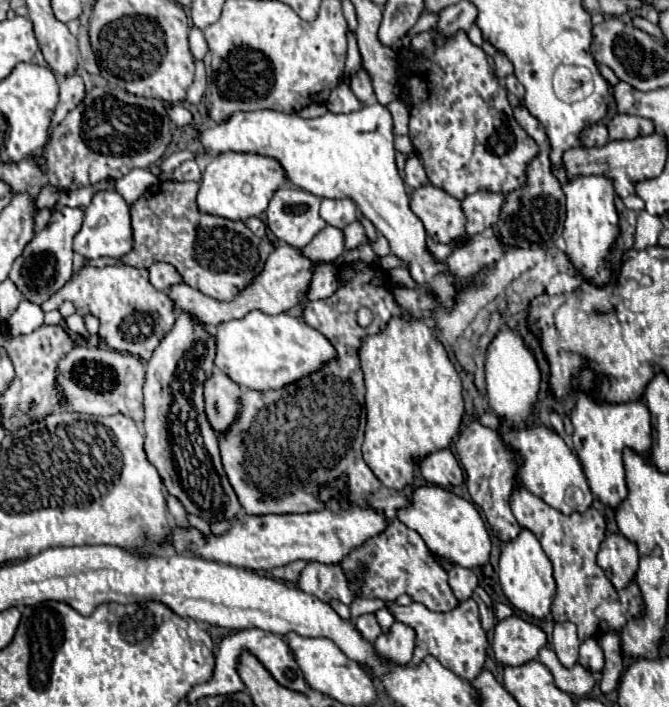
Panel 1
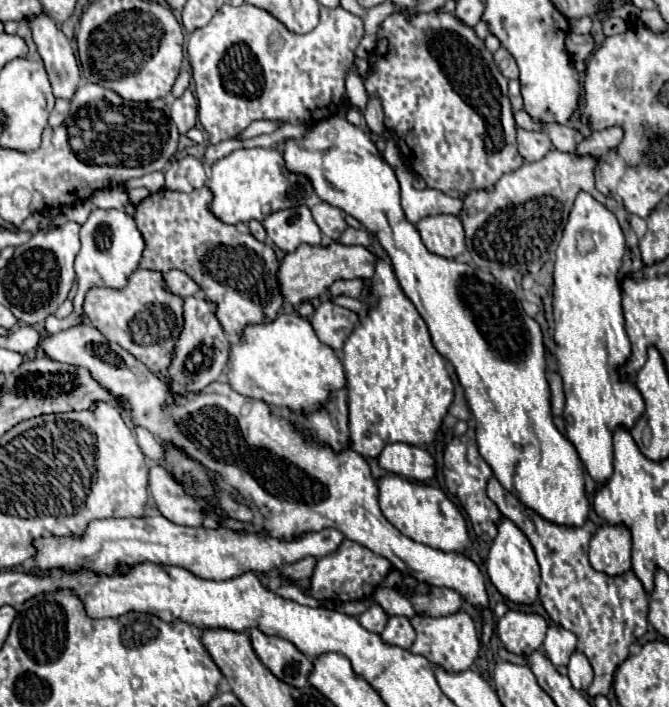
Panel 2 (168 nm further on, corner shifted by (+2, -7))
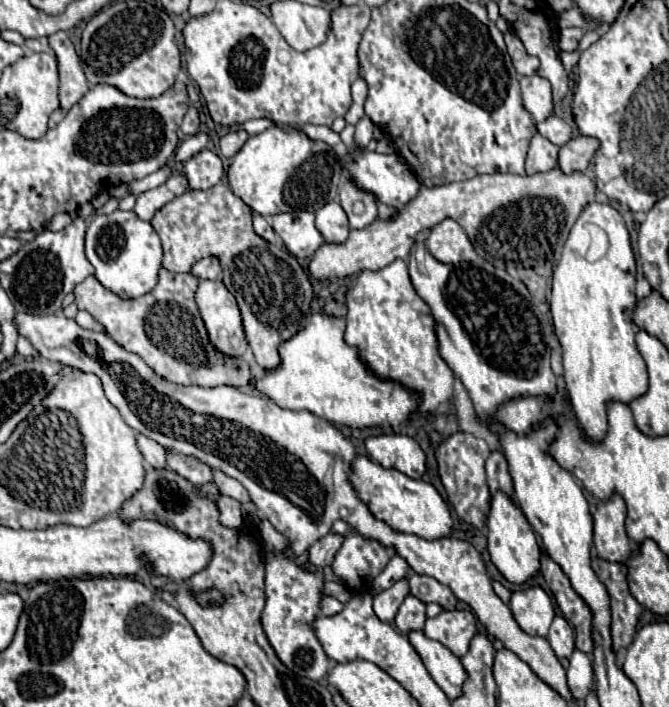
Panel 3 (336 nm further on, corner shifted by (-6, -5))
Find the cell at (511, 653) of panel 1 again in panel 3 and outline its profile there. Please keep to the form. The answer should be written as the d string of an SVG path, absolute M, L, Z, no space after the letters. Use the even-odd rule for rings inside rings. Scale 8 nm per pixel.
M538 586L522 592L514 592L510 600L510 610L518 626L530 636L546 636L554 620L552 600Z

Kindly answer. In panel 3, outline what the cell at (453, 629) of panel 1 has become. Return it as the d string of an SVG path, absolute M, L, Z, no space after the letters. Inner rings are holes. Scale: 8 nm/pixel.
M470 610L440 612L436 618L428 618L424 626L424 634L428 638L444 644L458 658L468 652L470 640L476 632L476 616Z

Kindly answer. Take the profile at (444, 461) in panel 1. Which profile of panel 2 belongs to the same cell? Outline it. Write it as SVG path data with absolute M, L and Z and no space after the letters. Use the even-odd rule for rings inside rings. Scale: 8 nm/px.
M404 442L386 444L378 456L378 466L386 472L404 476L408 480L412 478L416 482L426 482L436 474L432 456L424 448Z

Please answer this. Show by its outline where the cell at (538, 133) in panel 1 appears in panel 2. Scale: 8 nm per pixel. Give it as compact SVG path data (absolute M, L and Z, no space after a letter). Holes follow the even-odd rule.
M518 128L518 152L526 162L536 162L552 150L552 142L544 132L528 132Z

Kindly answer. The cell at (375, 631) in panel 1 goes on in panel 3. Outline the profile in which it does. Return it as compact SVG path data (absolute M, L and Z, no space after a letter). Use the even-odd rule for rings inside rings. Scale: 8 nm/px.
M398 580L392 588L380 592L374 596L374 612L376 616L386 622L386 624L394 624L394 616L396 610L400 608L400 602L404 602L404 598L408 596L408 582Z

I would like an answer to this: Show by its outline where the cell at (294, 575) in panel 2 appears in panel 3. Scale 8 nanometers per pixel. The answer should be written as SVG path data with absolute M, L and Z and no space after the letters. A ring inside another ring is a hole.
M326 534L320 540L316 540L310 548L308 548L308 562L312 562L318 568L330 566L334 560L334 554L338 552L340 544L342 544L342 536L338 534Z

